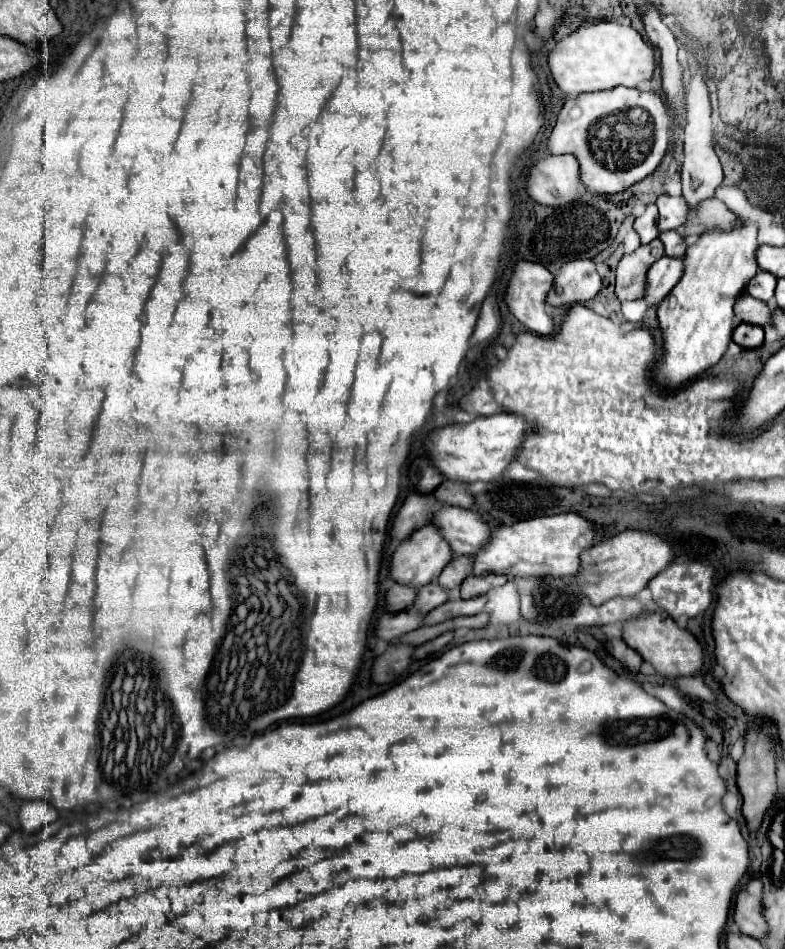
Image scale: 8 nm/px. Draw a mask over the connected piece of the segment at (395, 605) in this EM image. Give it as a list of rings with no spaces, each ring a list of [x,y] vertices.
[[[394,584],[388,592],[386,592],[386,610],[388,612],[402,612],[408,606],[414,604],[416,598],[416,588],[410,586],[402,586],[402,584]]]

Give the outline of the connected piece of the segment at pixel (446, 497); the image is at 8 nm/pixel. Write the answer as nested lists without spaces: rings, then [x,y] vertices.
[[[444,480],[436,490],[434,496],[450,506],[458,506],[458,508],[472,508],[474,506],[474,496],[468,494],[466,484],[458,482],[458,480]]]

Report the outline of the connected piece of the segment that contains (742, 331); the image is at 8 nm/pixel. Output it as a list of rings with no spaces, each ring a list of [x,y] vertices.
[[[740,324],[736,326],[734,334],[732,334],[732,340],[742,346],[742,348],[760,348],[762,342],[764,342],[764,330],[760,326],[750,326],[750,324]]]

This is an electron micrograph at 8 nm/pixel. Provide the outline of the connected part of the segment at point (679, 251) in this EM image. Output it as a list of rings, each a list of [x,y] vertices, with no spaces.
[[[668,230],[668,232],[662,232],[658,236],[666,248],[666,256],[682,256],[686,252],[684,248],[684,238],[676,232],[676,230]]]

